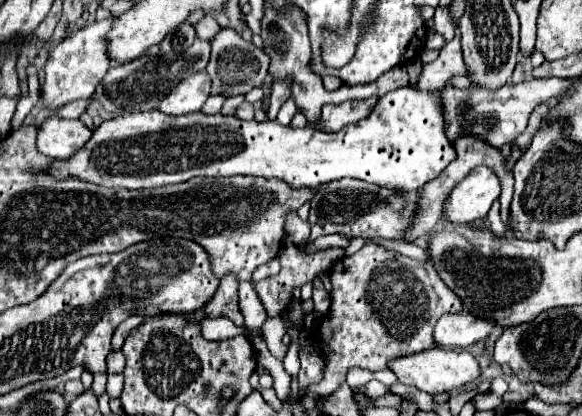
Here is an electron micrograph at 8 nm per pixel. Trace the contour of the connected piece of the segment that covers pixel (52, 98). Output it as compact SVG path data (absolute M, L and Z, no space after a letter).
M103 19L97 21L71 37L63 39L49 55L49 61L45 63L45 85L43 85L43 99L49 109L59 109L69 101L75 99L87 99L95 93L97 83L105 77L107 69L113 65L107 49L107 33L111 31L115 19Z

